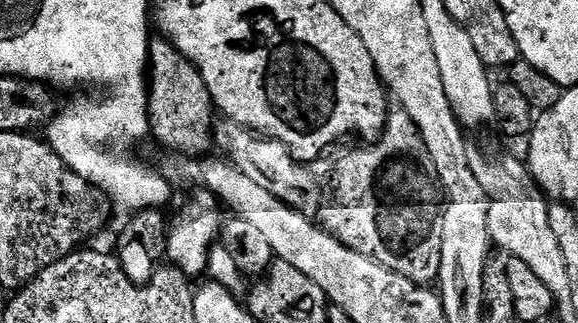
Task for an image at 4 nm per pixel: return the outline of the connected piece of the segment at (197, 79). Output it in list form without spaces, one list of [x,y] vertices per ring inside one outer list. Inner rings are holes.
[[[166,39],[159,40],[150,45],[149,48],[149,95],[147,98],[147,115],[151,117],[152,137],[156,136],[167,148],[175,152],[191,152],[187,154],[203,154],[211,144],[211,132],[213,136],[213,124],[211,128],[211,112],[213,105],[211,95],[191,61],[186,60],[175,45]]]

